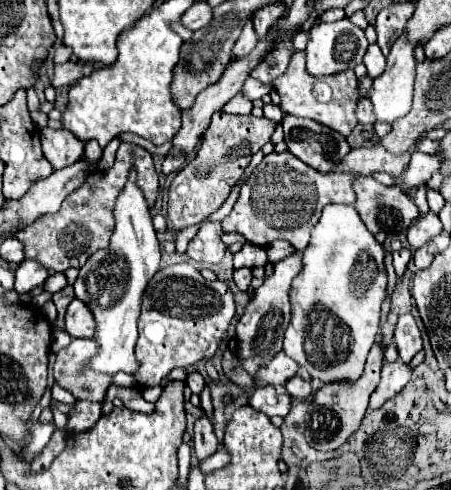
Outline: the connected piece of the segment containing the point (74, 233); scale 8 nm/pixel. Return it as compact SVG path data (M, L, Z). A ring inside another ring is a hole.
M122 142L118 152L116 152L116 162L110 170L94 172L86 178L86 182L74 190L72 194L66 196L62 202L62 208L54 214L44 214L40 216L34 224L22 228L16 238L24 242L26 258L36 258L46 266L50 272L64 272L68 268L80 268L84 262L100 248L108 248L110 236L112 236L112 226L114 226L114 202L124 188L130 170L136 168L138 174L138 184L144 190L144 198L148 206L152 208L158 198L158 172L154 170L152 156L148 150L142 146Z

